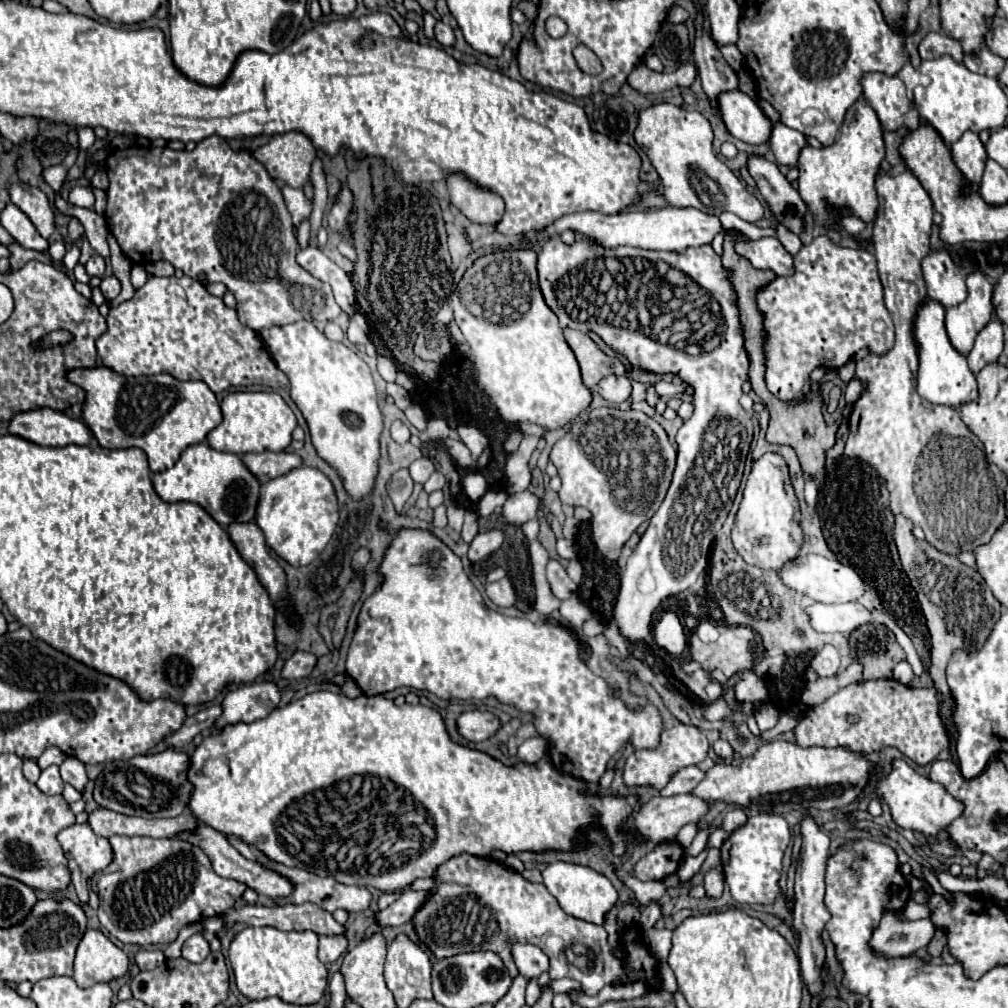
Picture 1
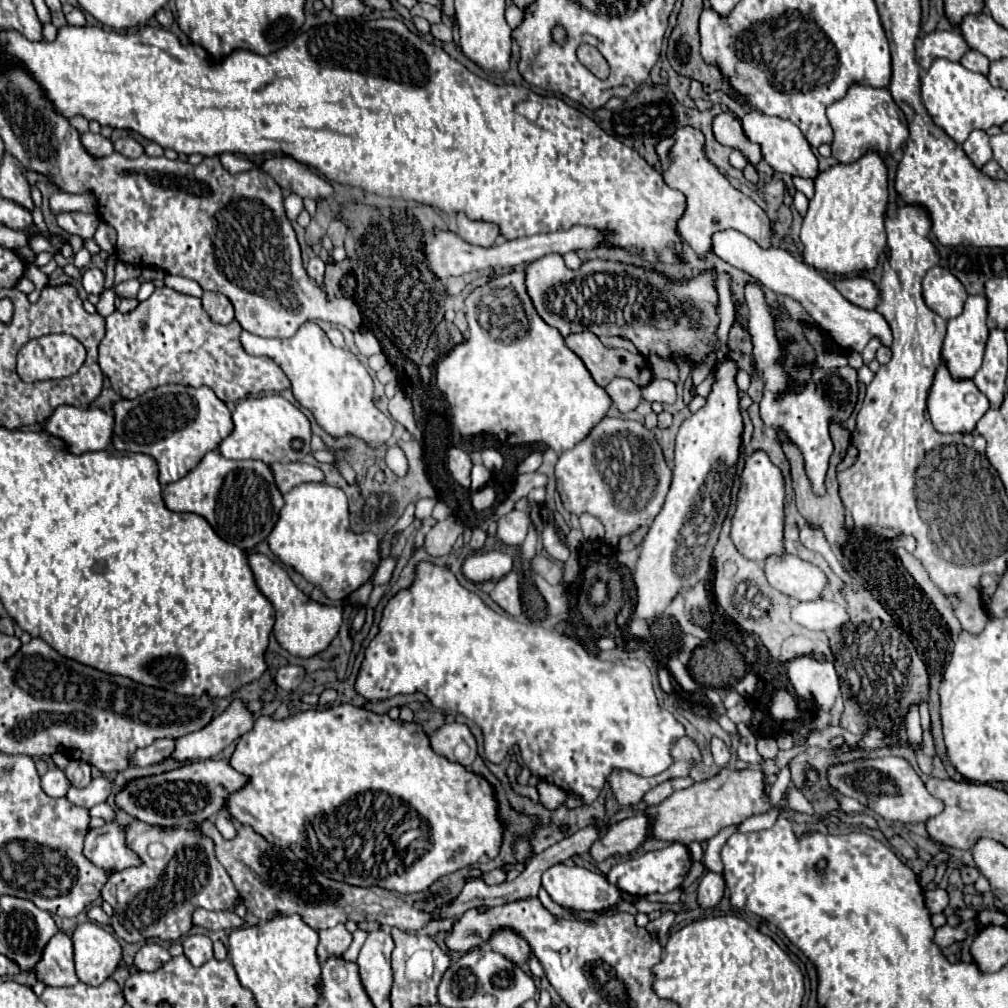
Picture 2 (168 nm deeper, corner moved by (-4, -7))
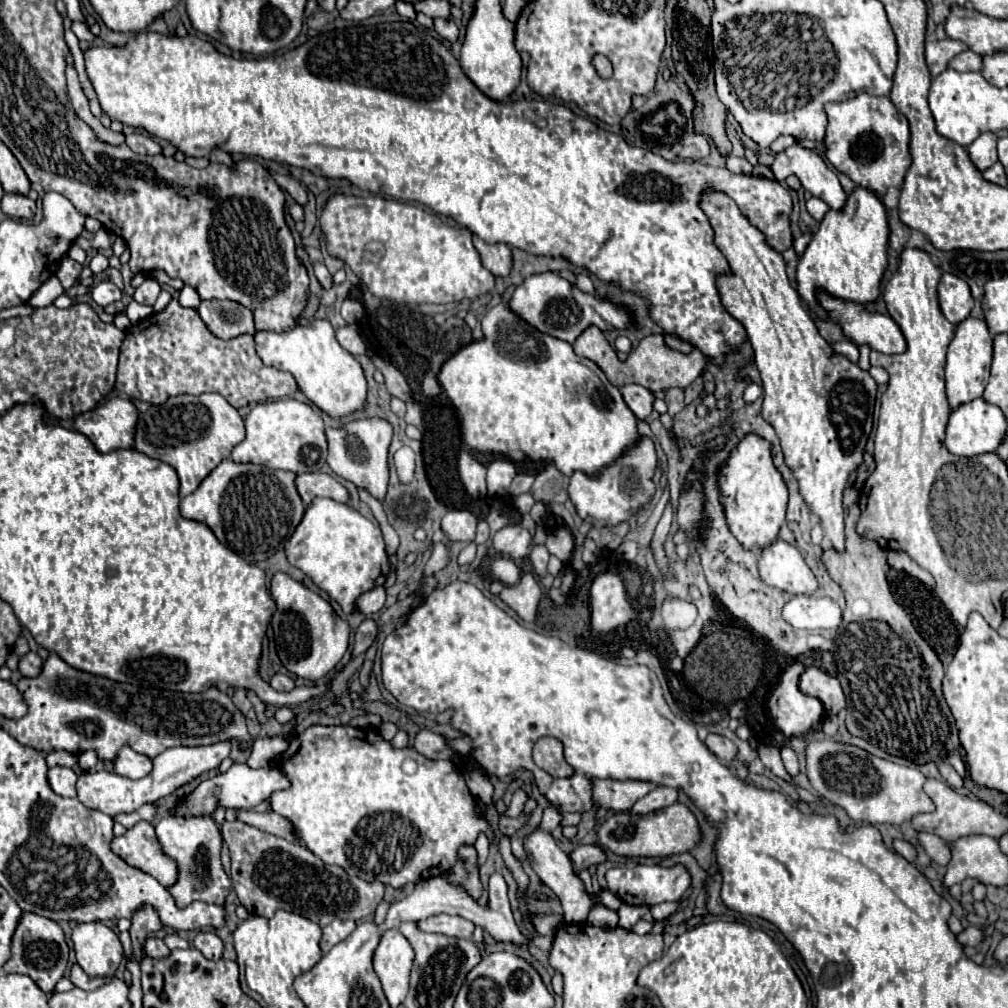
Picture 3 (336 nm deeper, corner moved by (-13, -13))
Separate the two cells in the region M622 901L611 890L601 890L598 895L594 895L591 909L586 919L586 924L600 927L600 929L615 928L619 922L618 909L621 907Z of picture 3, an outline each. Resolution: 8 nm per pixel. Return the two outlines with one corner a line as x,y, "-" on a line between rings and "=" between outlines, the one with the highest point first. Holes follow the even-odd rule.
601,890
598,894
598,901
603,903
605,907
613,909
613,911
618,911
619,907
622,905
622,901
619,900
619,897
611,890
=
594,895
586,924
600,927
600,929
611,929
615,928
618,922
618,911
605,907
598,901
598,895

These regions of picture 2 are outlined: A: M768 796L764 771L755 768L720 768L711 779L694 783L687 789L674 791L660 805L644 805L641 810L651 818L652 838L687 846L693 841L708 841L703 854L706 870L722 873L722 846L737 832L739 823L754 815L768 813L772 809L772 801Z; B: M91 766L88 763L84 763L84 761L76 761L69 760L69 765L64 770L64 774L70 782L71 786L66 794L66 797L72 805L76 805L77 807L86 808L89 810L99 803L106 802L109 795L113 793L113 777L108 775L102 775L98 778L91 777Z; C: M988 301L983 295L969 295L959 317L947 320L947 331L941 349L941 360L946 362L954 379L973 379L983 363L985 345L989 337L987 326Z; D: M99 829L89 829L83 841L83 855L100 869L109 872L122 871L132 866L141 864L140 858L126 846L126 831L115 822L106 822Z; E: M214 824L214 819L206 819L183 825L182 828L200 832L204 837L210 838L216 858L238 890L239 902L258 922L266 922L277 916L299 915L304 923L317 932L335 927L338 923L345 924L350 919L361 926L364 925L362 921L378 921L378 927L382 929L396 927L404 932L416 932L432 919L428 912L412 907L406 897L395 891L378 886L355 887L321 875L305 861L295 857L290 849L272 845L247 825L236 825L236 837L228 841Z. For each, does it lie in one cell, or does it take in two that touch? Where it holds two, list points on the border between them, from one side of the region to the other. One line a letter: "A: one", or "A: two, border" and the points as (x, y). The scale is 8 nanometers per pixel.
A: two, border (736, 826), (734, 824), (726, 826), (707, 840)
B: two, border (92, 777), (89, 783), (83, 787), (71, 786)
C: one
D: one
E: one

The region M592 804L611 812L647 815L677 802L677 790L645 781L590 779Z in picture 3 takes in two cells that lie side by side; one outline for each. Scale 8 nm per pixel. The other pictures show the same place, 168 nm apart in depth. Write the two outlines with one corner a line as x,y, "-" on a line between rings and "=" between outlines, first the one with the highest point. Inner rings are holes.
590,779
592,804
611,812
629,812
638,799
655,789
655,784
645,781
614,781
=
656,786
645,795
638,799
638,801
633,804
633,807
629,810
630,815
647,815
647,813
653,813
658,809
663,809
664,807
669,807
673,803
677,802
678,799
677,790
670,787

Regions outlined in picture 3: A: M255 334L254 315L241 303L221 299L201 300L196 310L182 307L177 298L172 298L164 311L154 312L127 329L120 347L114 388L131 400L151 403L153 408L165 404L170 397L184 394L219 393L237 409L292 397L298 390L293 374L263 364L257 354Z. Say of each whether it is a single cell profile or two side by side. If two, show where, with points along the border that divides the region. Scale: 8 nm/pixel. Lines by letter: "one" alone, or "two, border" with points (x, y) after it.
A: two, border (198, 310), (197, 312), (202, 322), (220, 338), (233, 338), (243, 333), (253, 335)

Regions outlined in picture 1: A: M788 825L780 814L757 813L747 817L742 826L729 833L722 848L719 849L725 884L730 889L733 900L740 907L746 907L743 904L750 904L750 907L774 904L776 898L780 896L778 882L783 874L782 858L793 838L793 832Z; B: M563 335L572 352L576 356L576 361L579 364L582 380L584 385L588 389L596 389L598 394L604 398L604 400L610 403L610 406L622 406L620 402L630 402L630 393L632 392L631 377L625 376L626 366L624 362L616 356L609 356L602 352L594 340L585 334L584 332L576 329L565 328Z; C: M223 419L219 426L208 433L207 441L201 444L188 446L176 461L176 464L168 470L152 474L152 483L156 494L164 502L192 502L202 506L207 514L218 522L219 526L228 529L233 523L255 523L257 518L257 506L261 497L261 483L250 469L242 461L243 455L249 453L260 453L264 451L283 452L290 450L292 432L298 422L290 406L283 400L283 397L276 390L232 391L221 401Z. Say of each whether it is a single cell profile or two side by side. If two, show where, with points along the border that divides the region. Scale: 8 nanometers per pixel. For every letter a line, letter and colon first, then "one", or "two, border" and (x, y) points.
A: one
B: two, border (623, 375), (610, 373), (595, 388)
C: two, border (206, 443), (209, 443), (215, 449), (232, 451), (241, 457)

